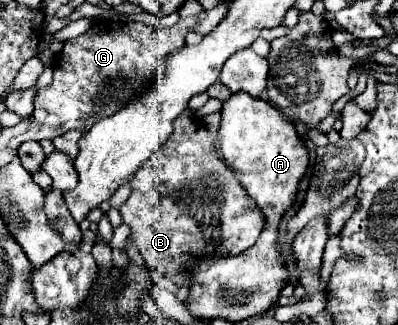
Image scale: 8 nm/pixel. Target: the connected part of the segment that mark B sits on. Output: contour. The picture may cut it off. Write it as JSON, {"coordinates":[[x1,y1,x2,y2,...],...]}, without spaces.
{"coordinates":[[184,111,184,115,180,115,180,119,174,123,174,133,170,139,162,143,136,171,132,179,132,195,120,207,124,223,132,229,132,243,144,261,172,279,178,287,188,287,190,279,182,275,182,269,190,255,238,255,252,247,264,229,264,215,244,193,232,169,218,159,212,147,214,139,216,133,192,119,190,111]]}

